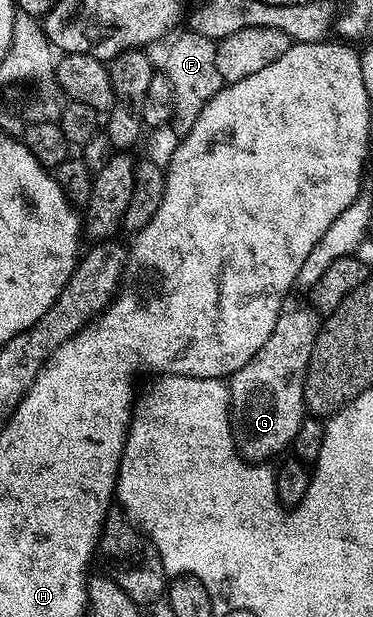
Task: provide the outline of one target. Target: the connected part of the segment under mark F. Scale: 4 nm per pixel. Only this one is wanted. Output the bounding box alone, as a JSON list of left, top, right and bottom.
[165,32,225,136]

